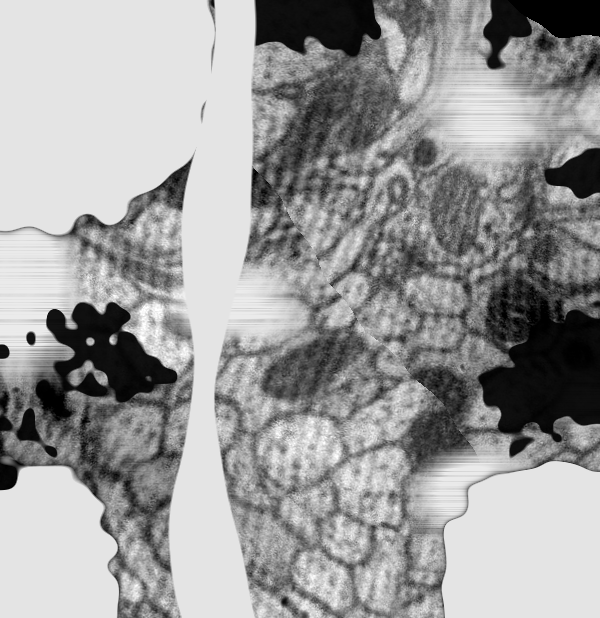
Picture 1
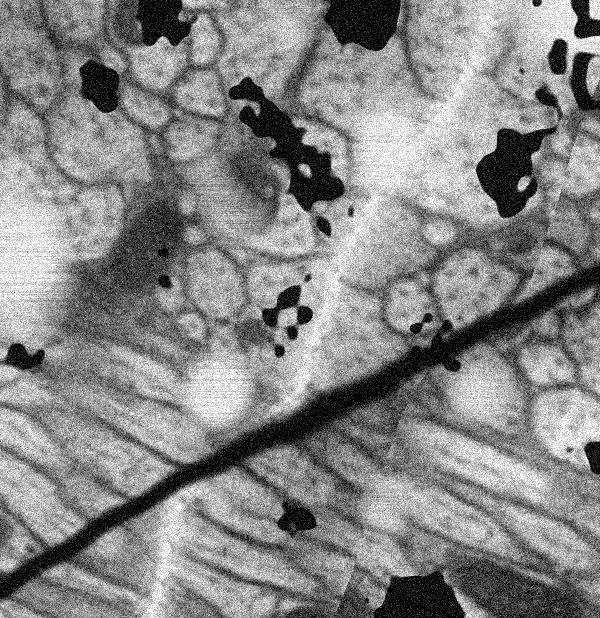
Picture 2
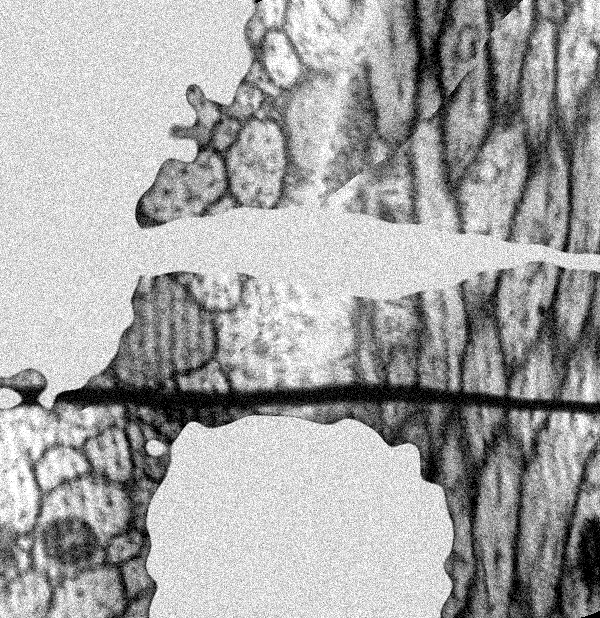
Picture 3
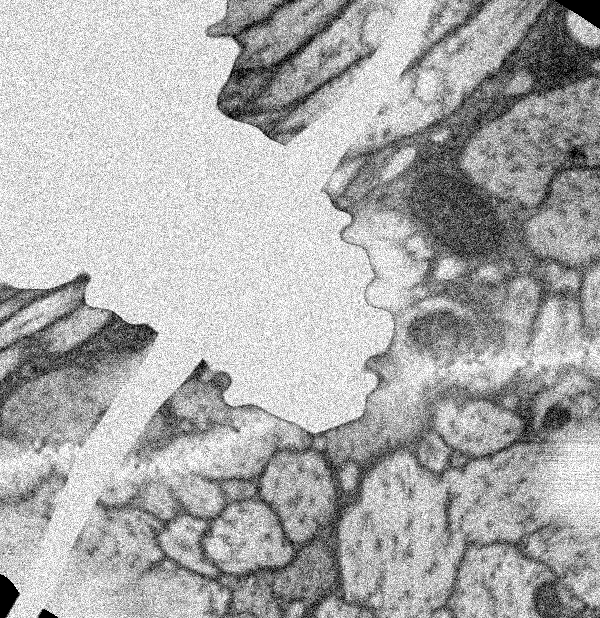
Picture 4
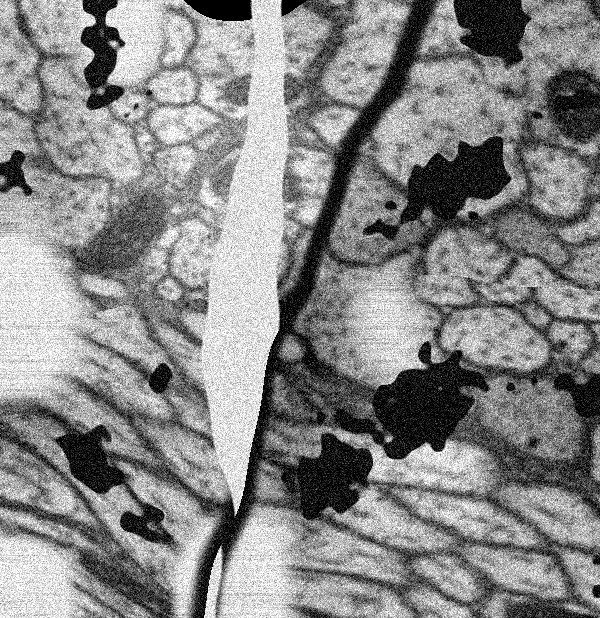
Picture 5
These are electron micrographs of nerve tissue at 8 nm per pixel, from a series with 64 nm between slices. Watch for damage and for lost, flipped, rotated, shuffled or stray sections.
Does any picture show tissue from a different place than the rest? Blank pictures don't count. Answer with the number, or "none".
1

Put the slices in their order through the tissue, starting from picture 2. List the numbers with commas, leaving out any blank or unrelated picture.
2, 3, 4, 5

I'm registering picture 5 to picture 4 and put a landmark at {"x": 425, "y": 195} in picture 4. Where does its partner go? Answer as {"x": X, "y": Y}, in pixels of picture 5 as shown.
{"x": 121, "y": 254}

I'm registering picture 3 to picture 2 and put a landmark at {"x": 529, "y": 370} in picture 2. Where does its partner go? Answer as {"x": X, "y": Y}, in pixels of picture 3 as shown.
{"x": 290, "y": 78}

